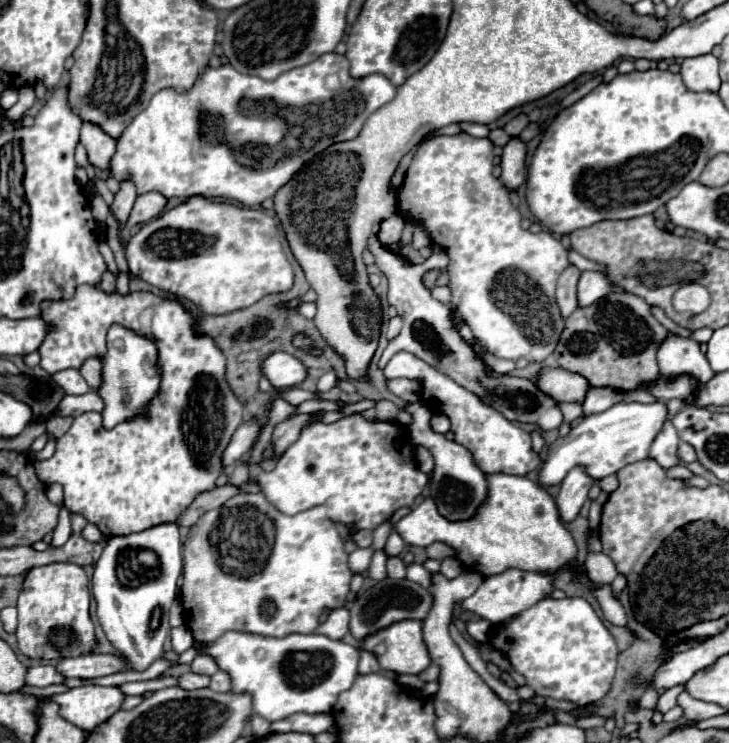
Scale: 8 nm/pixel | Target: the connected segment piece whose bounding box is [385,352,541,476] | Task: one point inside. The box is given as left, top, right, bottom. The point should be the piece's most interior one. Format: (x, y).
(497, 445)

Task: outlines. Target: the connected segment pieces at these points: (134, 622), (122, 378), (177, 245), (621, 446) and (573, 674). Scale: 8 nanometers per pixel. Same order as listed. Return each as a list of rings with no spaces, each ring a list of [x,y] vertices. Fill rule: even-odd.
[[[159,524],[129,536],[113,536],[95,564],[93,596],[97,602],[97,620],[111,642],[133,672],[147,670],[163,656],[163,644],[169,636],[169,608],[175,600],[177,578],[183,568],[181,538],[175,524]],[[139,550],[157,554],[157,566],[143,570],[137,562]]]
[[[113,324],[107,332],[107,354],[101,358],[101,362],[103,380],[97,388],[97,394],[105,402],[105,408],[101,410],[103,428],[111,430],[121,422],[133,420],[135,416],[149,416],[149,402],[157,396],[161,382],[161,368],[155,342],[121,324]]]
[[[193,196],[189,198],[187,202],[183,202],[181,206],[169,210],[169,212],[163,212],[157,220],[151,220],[149,224],[141,226],[141,230],[129,240],[129,244],[125,246],[125,258],[127,258],[127,264],[129,264],[129,270],[139,276],[141,280],[149,282],[151,286],[159,288],[159,290],[165,290],[165,292],[171,292],[175,298],[187,298],[191,300],[199,310],[203,310],[205,314],[229,314],[229,312],[235,312],[235,310],[241,310],[241,308],[247,308],[255,302],[259,302],[261,298],[265,298],[267,294],[281,294],[281,292],[287,292],[291,290],[293,286],[293,268],[281,248],[281,242],[279,242],[279,230],[277,230],[277,218],[271,218],[267,216],[263,210],[253,210],[253,208],[243,208],[243,206],[233,206],[233,204],[223,204],[223,202],[211,202],[203,196]]]
[[[621,402],[601,414],[585,416],[575,428],[571,428],[567,436],[557,438],[549,446],[547,460],[539,470],[539,484],[541,486],[561,484],[567,472],[575,466],[583,466],[593,480],[601,480],[605,476],[615,474],[627,464],[645,460],[651,448],[651,440],[655,440],[659,428],[665,422],[665,416],[667,416],[667,406],[663,402],[655,404]]]
[[[547,598],[535,608],[497,624],[495,630],[489,636],[489,644],[509,658],[511,666],[525,676],[527,686],[539,696],[589,706],[611,690],[619,650],[587,600]]]

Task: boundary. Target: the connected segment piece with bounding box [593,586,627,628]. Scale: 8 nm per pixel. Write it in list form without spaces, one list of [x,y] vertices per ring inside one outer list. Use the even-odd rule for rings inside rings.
[[[593,586],[593,594],[595,594],[595,598],[597,598],[599,604],[601,604],[603,616],[605,616],[611,624],[625,628],[625,626],[627,626],[625,610],[623,610],[621,602],[613,596],[611,586]]]

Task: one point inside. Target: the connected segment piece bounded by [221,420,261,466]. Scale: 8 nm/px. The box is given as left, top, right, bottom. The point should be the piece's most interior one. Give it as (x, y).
(244, 435)

